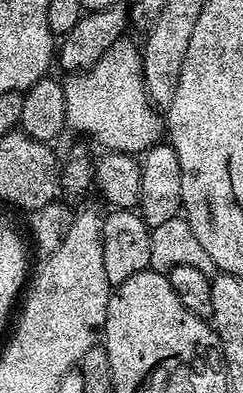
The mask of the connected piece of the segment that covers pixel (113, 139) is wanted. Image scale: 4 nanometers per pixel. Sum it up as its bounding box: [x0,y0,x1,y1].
[64,40,163,156]

